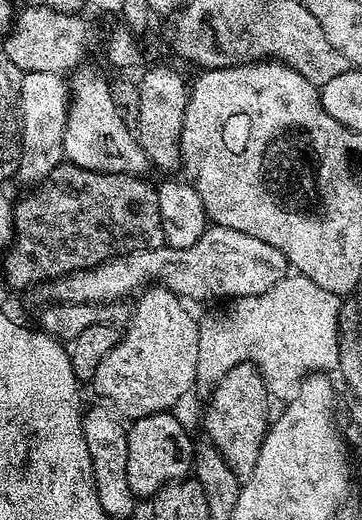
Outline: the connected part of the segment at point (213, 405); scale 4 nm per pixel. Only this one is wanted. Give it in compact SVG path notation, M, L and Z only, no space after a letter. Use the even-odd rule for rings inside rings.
M240 363L228 370L226 376L213 384L210 400L206 403L206 412L202 415L202 427L206 430L205 438L214 444L214 448L227 459L231 465L247 455L253 461L258 456L259 437L266 434L266 399L268 392L261 373L251 363ZM245 435L250 435L245 439Z

